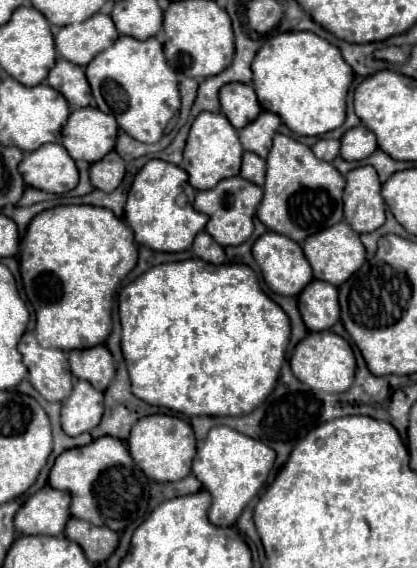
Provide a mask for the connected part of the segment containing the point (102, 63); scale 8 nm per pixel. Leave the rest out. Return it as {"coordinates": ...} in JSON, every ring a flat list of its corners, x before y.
{"coordinates":[[120,36,86,66,86,78,90,80,96,106,112,114,118,126,138,142,158,142,164,136,166,124,180,110,178,76,166,64,162,44,156,38,136,40,132,36]]}

